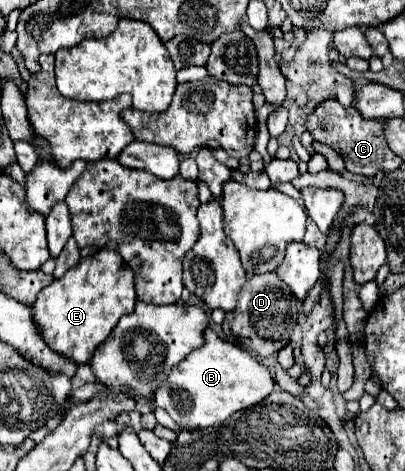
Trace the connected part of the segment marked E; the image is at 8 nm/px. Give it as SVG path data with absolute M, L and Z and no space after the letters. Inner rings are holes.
M109 242L65 272L63 278L45 286L33 304L33 314L43 330L45 342L57 354L81 364L87 362L95 348L111 334L119 318L133 312L135 302L135 272L125 264L117 244Z

